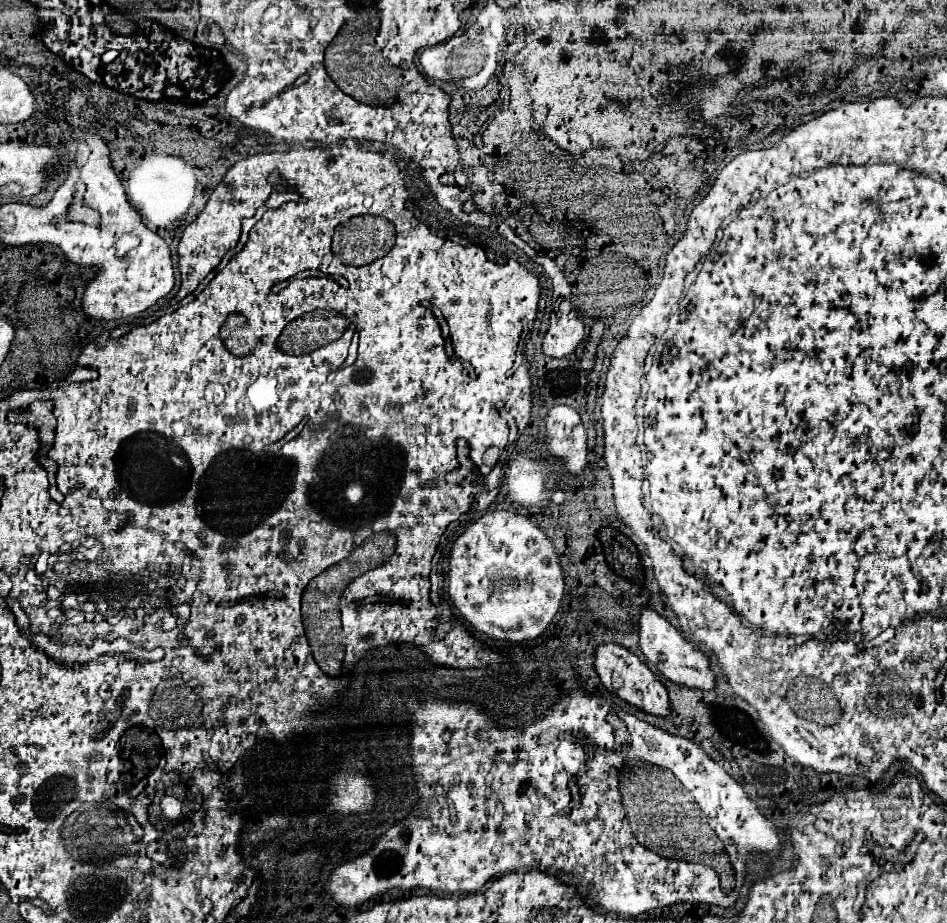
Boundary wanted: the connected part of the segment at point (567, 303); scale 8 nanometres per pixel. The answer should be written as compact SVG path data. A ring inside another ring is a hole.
M570 297L565 298L558 311L550 315L550 327L542 341L542 353L548 357L566 357L586 339L586 331L580 329L578 313L571 304Z

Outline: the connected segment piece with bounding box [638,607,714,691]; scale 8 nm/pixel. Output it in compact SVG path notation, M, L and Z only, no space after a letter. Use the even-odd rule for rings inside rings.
M644 607L640 611L638 639L640 639L640 651L646 657L646 661L666 679L686 687L698 687L702 691L710 691L714 687L714 673L710 669L708 657L700 649L696 649L692 643L688 643L678 633L678 629L670 625L664 617L660 617L652 607Z

